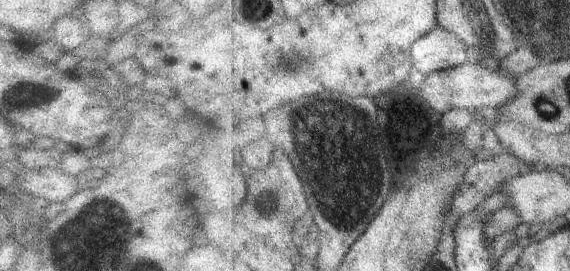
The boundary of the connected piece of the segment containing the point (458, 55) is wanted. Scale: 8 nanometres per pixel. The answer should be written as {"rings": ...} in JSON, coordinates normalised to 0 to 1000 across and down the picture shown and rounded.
{"rings":[[[775,92],[735,140],[721,177],[726,255],[744,284],[753,273],[809,244],[821,225],[825,159],[784,114]]]}

